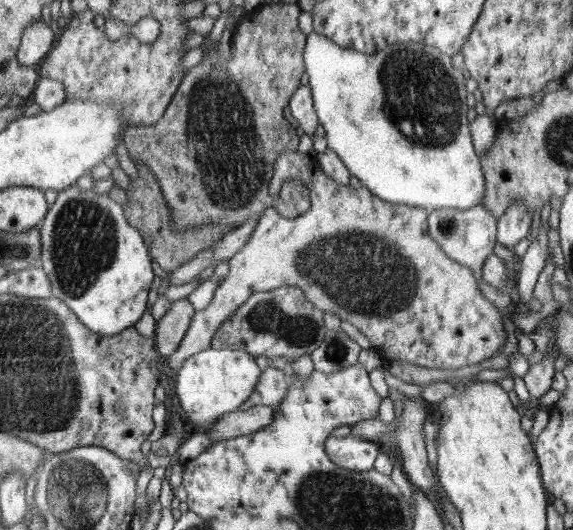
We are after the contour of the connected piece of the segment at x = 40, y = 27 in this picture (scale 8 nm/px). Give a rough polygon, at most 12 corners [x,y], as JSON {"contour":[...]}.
{"contour":[[42,19],[24,29],[16,51],[22,67],[38,67],[54,35]]}

